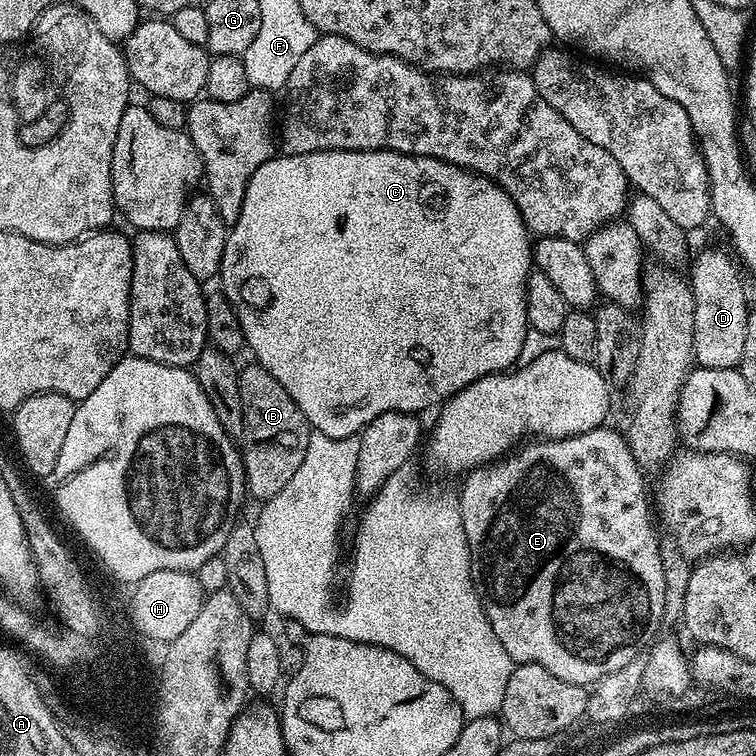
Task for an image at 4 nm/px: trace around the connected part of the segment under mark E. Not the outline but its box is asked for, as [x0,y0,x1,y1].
[458,427,666,686]

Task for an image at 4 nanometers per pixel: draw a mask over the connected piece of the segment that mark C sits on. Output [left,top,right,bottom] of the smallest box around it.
[218,148,534,438]

